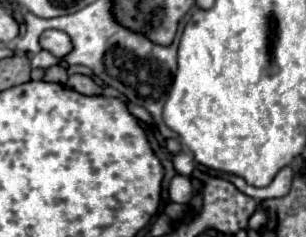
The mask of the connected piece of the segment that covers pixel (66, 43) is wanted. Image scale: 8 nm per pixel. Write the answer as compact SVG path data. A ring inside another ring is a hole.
M45 30L43 36L39 38L39 44L43 50L51 52L59 60L65 58L65 54L69 54L69 50L73 50L69 34L65 34L61 30Z

